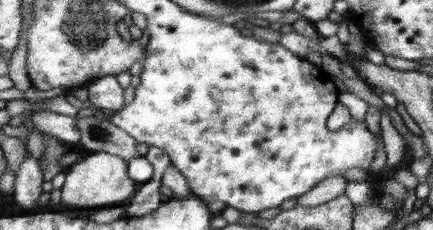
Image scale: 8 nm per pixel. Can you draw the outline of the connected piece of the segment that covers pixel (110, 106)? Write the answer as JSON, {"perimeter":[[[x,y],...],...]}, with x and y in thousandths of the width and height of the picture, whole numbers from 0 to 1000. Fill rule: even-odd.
{"perimeter":[[[238,330],[215,361],[201,365],[206,443],[224,470],[275,483],[291,452],[286,387],[277,378],[266,330]]]}

